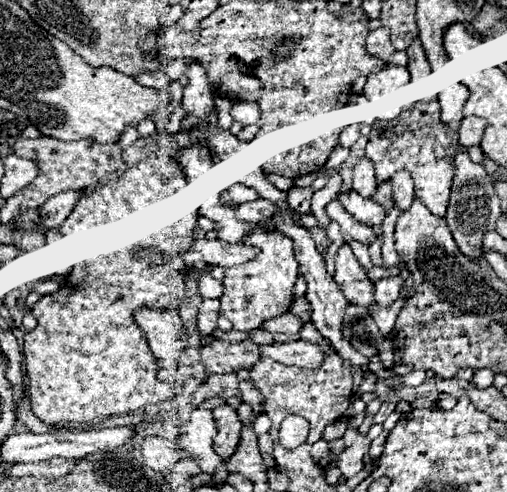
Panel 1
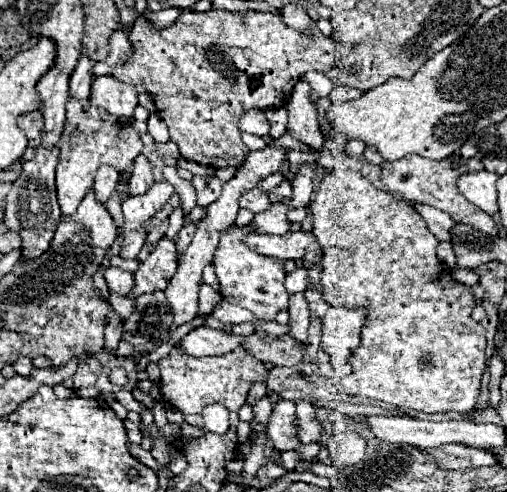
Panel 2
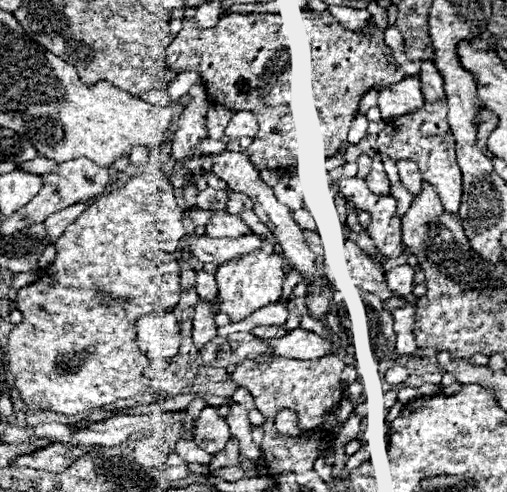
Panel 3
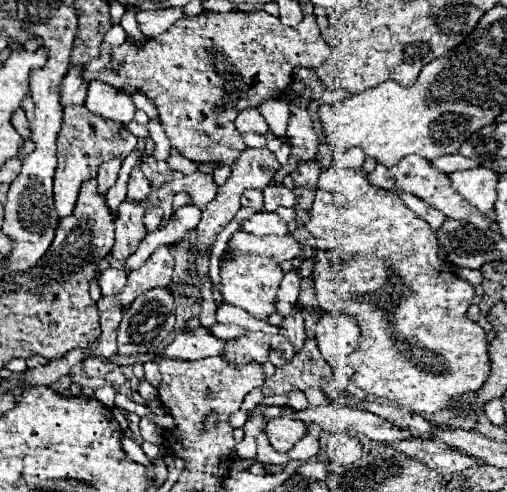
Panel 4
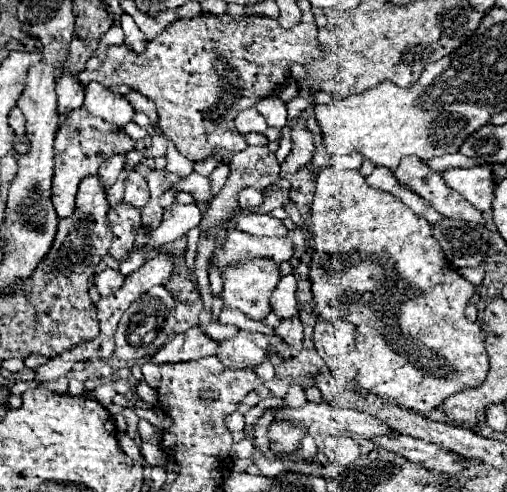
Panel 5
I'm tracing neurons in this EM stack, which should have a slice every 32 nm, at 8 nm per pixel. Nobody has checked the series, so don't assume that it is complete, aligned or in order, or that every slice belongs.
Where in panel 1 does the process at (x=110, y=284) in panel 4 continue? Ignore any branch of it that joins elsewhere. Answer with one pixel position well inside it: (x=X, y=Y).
(x=387, y=292)

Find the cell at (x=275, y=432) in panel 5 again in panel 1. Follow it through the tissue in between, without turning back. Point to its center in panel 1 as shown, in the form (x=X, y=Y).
(x=228, y=424)

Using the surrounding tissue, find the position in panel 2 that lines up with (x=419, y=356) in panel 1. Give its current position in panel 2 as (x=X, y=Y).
(x=92, y=344)

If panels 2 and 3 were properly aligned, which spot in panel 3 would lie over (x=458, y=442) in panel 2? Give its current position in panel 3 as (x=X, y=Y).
(x=44, y=443)

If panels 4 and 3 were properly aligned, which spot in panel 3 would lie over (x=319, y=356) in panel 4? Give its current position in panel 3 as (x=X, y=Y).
(x=178, y=358)

